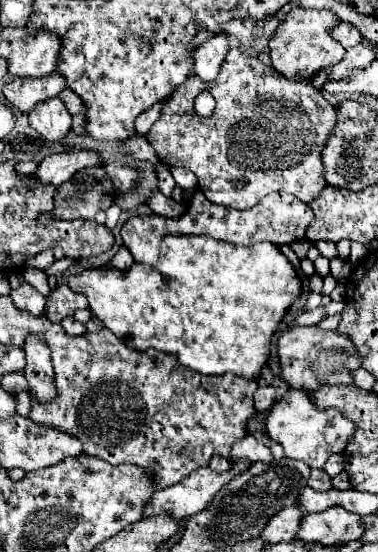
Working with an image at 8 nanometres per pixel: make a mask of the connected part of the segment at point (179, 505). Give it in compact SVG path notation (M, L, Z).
M233 460L231 470L227 470L225 474L215 474L211 468L199 468L199 470L191 472L187 478L183 478L181 482L155 492L155 496L151 498L151 504L145 510L145 516L171 514L173 518L183 518L183 516L197 514L199 510L205 510L211 504L211 498L225 486L225 482L231 482L235 476L239 476L243 470L249 470L249 468L251 468L249 460Z

